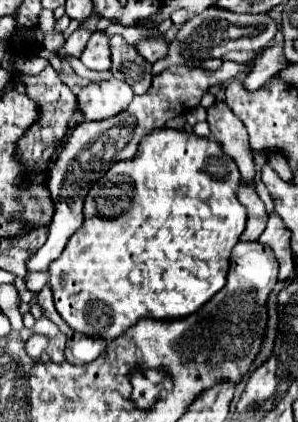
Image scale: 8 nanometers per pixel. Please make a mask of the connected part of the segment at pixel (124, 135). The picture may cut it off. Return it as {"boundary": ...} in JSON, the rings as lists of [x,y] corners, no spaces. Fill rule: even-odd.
{"boundary":[[[224,61],[224,65],[218,71],[168,67],[162,73],[154,75],[152,87],[144,95],[134,97],[130,107],[126,111],[122,111],[120,115],[114,115],[112,119],[104,119],[104,121],[84,121],[84,123],[76,125],[48,173],[48,191],[50,191],[50,199],[52,199],[56,211],[54,211],[52,223],[50,223],[48,241],[30,255],[30,259],[26,263],[24,279],[28,281],[28,277],[32,273],[48,271],[50,261],[60,257],[60,253],[64,251],[72,233],[82,225],[82,203],[84,203],[86,193],[90,191],[92,183],[98,181],[112,167],[112,163],[122,161],[122,159],[132,159],[136,155],[140,139],[146,133],[150,133],[152,129],[164,127],[168,119],[186,111],[186,107],[188,109],[196,107],[200,103],[200,97],[208,91],[208,87],[230,81],[236,75],[242,75],[248,71],[250,69],[246,65],[240,65],[234,61]]]}

